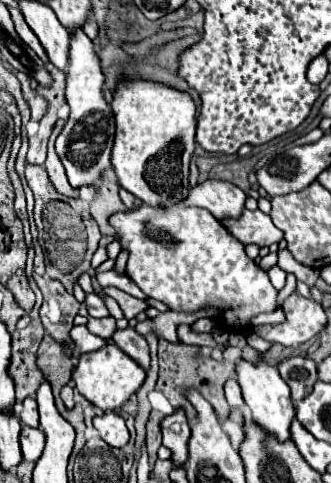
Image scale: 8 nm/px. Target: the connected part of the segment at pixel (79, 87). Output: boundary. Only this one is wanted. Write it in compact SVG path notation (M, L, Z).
M75 29L75 33L71 35L69 59L71 59L71 67L67 71L65 99L71 107L71 113L63 131L55 141L55 149L67 171L67 179L73 189L79 189L85 185L99 187L103 171L111 167L115 121L113 121L113 111L101 93L105 77L101 73L97 49L93 47L91 39L83 33L83 29Z

